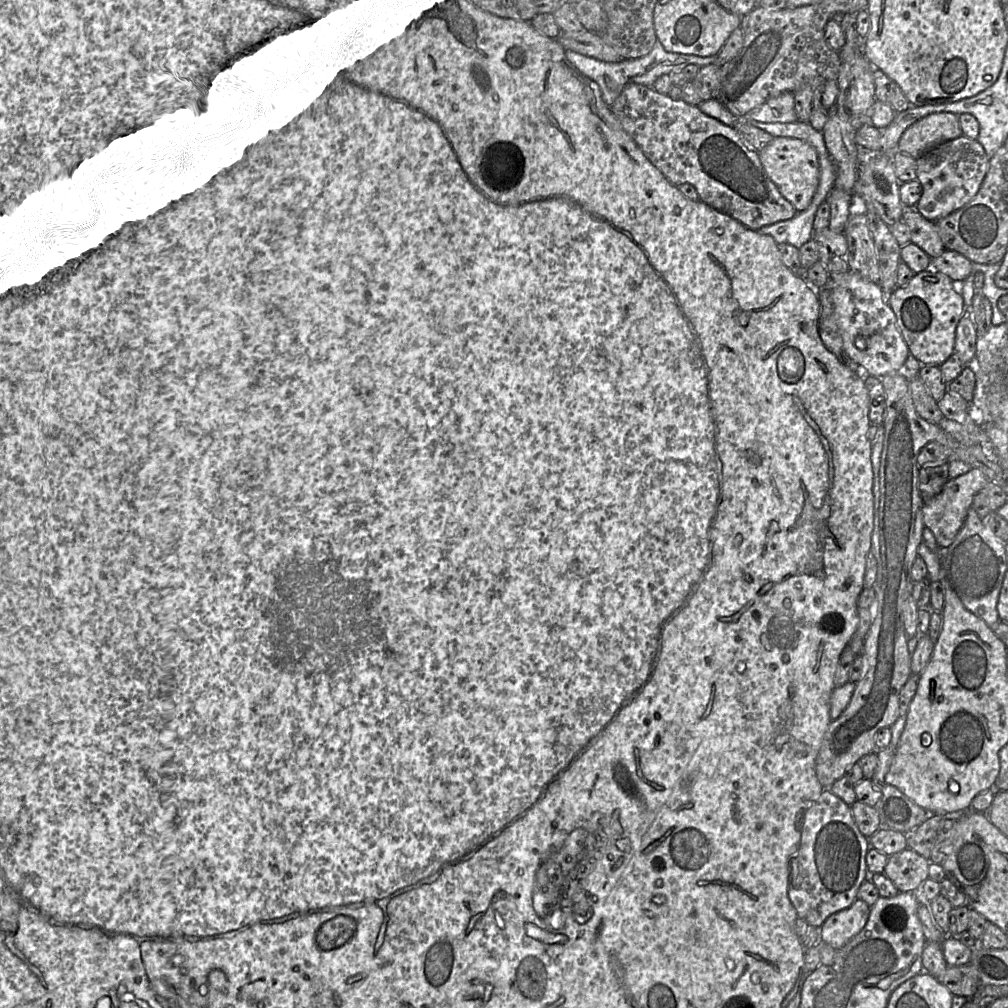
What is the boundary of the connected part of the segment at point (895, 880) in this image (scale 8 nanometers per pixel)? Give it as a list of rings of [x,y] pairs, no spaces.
[[[910,848],[888,857],[884,874],[900,892],[919,892],[929,878],[929,859]]]

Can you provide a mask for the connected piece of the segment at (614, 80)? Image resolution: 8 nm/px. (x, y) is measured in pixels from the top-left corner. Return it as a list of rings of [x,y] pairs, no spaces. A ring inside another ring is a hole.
[[[656,35],[650,49],[646,53],[638,56],[621,56],[614,59],[604,59],[589,56],[585,53],[567,47],[563,47],[563,54],[581,73],[597,83],[601,91],[602,99],[609,107],[615,100],[619,92],[619,88],[626,82],[634,81],[645,85],[651,85],[659,75],[668,74],[675,69],[682,69],[686,64],[693,63],[698,66],[712,63],[718,64],[717,55],[699,56],[695,54],[668,52],[664,49]],[[608,78],[610,78],[610,81]]]

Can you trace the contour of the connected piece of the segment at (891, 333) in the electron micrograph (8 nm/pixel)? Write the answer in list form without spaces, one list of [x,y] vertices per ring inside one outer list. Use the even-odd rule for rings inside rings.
[[[850,270],[842,275],[830,275],[828,283],[822,289],[829,291],[833,305],[833,321],[842,337],[843,349],[854,362],[864,367],[864,373],[882,378],[891,373],[904,371],[910,351],[898,328],[895,313],[887,302],[887,295],[880,285]]]

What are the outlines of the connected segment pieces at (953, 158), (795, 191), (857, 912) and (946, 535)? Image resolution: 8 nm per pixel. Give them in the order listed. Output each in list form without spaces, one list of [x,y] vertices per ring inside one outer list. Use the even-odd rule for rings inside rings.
[[[964,134],[934,147],[917,159],[917,180],[923,187],[923,193],[915,205],[915,209],[929,221],[938,221],[952,212],[961,209],[978,193],[987,174],[989,165],[990,158],[987,156],[983,146],[977,139],[968,138]]]
[[[774,137],[758,153],[767,176],[777,186],[783,197],[798,212],[808,208],[817,190],[820,178],[819,159],[815,148],[798,138]]]
[[[861,899],[830,915],[821,925],[821,942],[835,950],[844,947],[866,925],[871,907]]]
[[[971,469],[964,475],[948,480],[937,496],[924,503],[922,508],[924,527],[932,532],[939,548],[947,548],[953,543],[956,535],[964,525],[974,497],[988,483],[988,478],[980,469]]]

